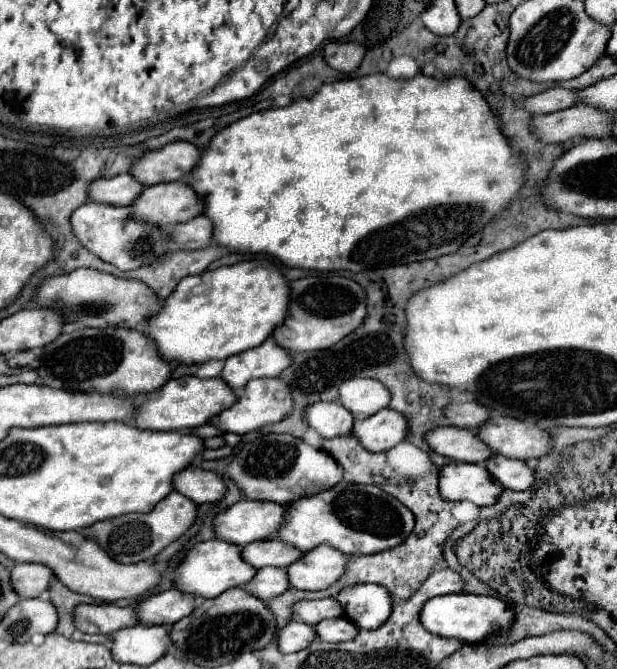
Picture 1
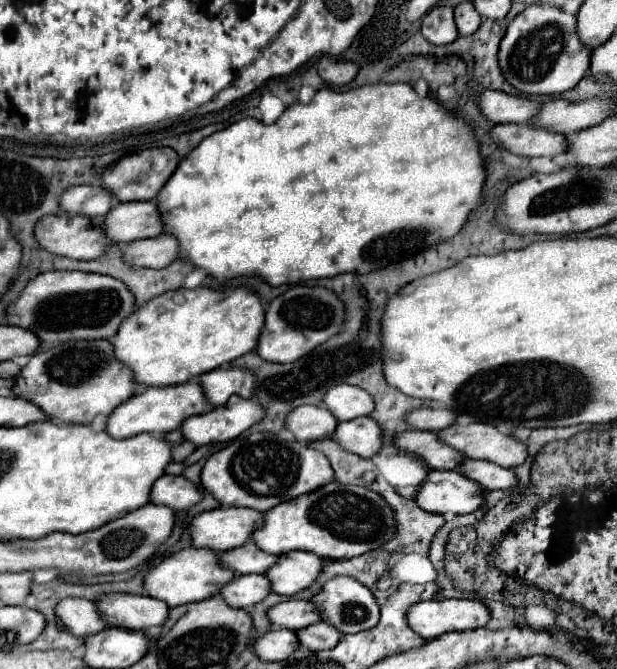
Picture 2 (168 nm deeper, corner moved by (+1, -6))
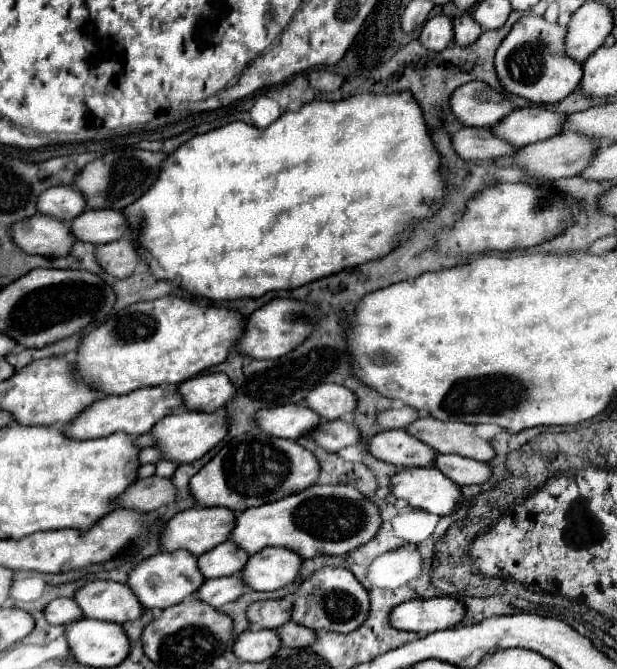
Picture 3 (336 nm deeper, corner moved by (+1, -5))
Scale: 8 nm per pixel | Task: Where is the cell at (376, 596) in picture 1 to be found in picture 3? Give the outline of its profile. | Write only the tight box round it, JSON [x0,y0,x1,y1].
[291,566,369,632]

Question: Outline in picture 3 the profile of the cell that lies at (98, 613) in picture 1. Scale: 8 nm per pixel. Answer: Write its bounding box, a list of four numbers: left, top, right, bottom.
[45,598,83,626]

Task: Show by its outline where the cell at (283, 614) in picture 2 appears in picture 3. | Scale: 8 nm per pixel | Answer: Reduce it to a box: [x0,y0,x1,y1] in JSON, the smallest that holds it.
[247,598,293,628]

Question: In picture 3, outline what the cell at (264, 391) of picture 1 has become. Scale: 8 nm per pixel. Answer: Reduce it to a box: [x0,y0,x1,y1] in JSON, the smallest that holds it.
[151,410,229,462]

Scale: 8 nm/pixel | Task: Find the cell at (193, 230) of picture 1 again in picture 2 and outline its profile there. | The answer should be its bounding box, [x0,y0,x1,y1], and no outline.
[121,235,179,269]

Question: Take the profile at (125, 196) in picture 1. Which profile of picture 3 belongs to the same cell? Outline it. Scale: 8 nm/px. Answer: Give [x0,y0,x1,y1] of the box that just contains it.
[37,186,87,222]

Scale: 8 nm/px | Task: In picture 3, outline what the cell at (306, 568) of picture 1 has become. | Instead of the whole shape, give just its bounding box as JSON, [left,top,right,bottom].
[241,548,301,592]

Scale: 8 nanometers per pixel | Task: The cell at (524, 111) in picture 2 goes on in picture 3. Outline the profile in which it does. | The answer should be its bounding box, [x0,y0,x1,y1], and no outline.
[451,82,515,128]

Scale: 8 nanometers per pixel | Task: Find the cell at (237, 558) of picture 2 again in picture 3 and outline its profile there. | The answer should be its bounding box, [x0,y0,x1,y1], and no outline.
[199,542,249,578]

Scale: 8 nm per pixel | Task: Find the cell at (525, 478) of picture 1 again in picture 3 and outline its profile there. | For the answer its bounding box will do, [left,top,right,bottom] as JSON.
[435,454,493,486]

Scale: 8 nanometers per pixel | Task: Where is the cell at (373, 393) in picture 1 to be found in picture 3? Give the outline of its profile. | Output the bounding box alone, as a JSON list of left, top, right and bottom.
[305,384,357,420]

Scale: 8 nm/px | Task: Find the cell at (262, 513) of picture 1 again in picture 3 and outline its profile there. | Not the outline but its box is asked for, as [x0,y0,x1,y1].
[161,506,235,556]

